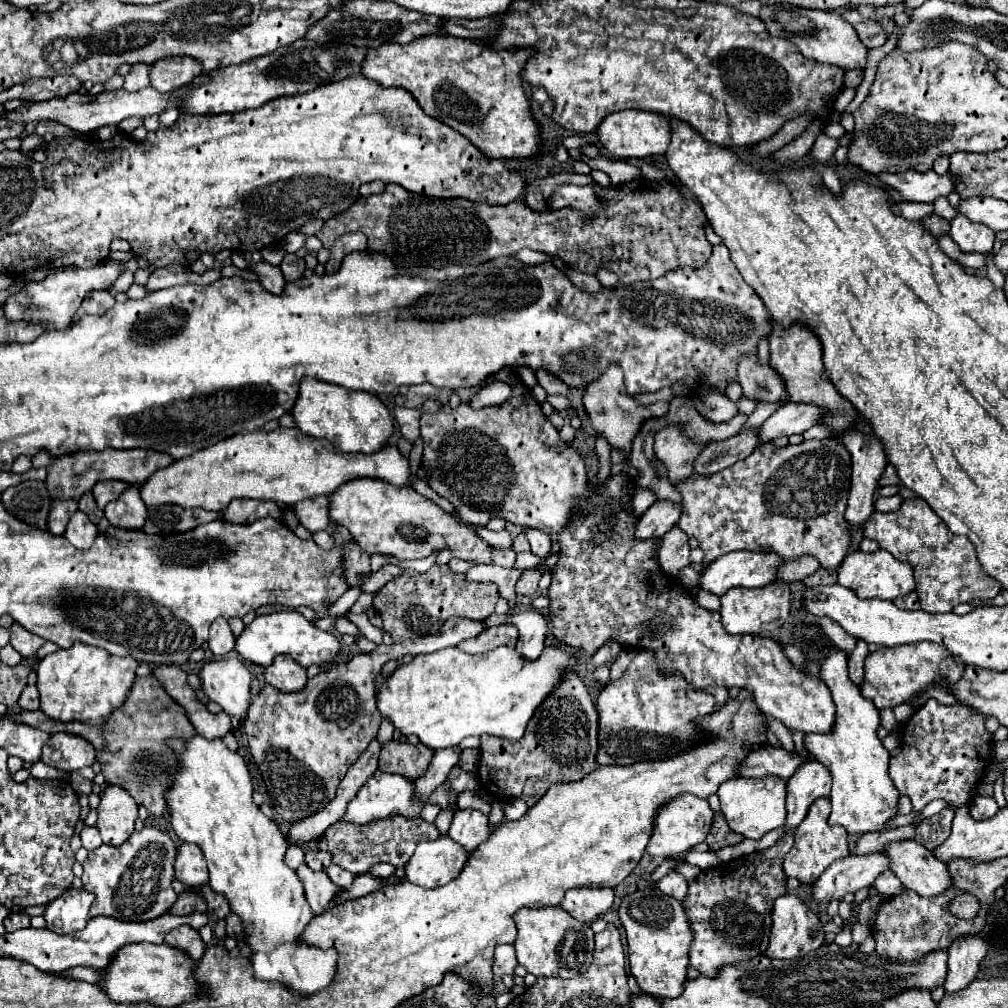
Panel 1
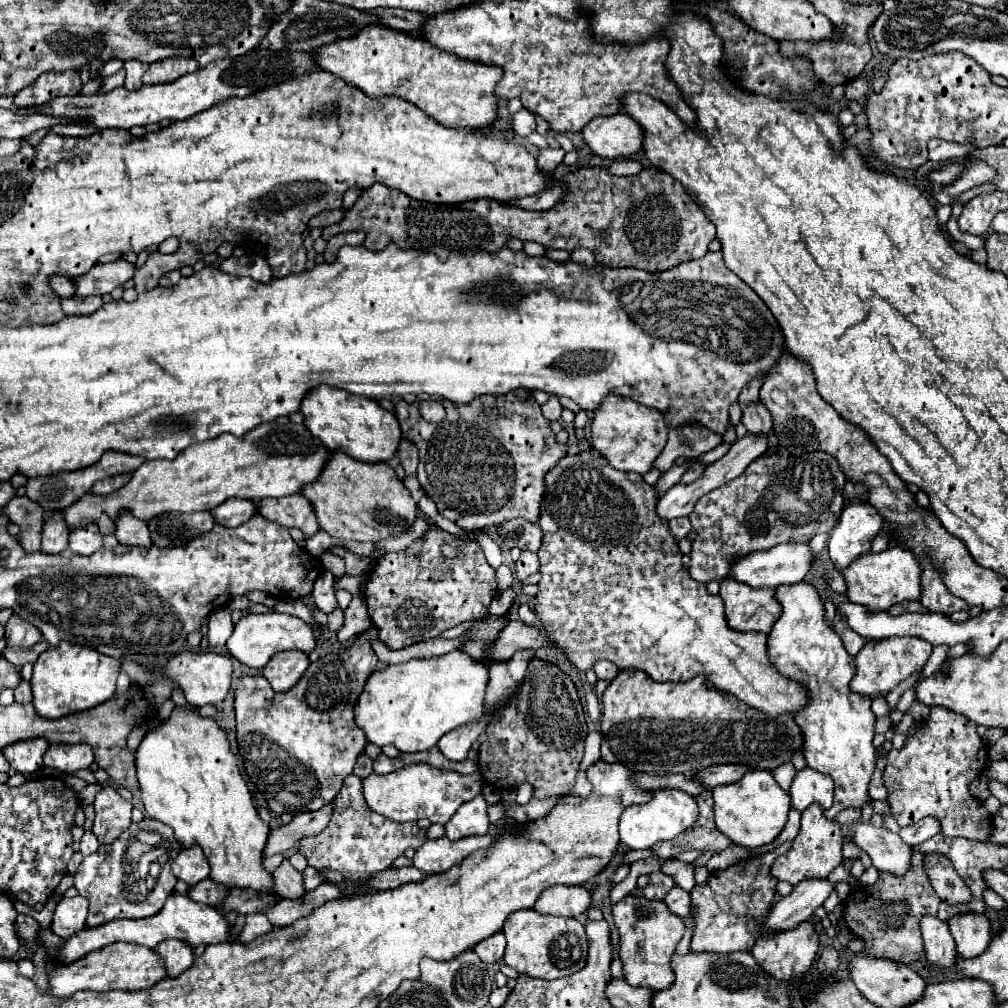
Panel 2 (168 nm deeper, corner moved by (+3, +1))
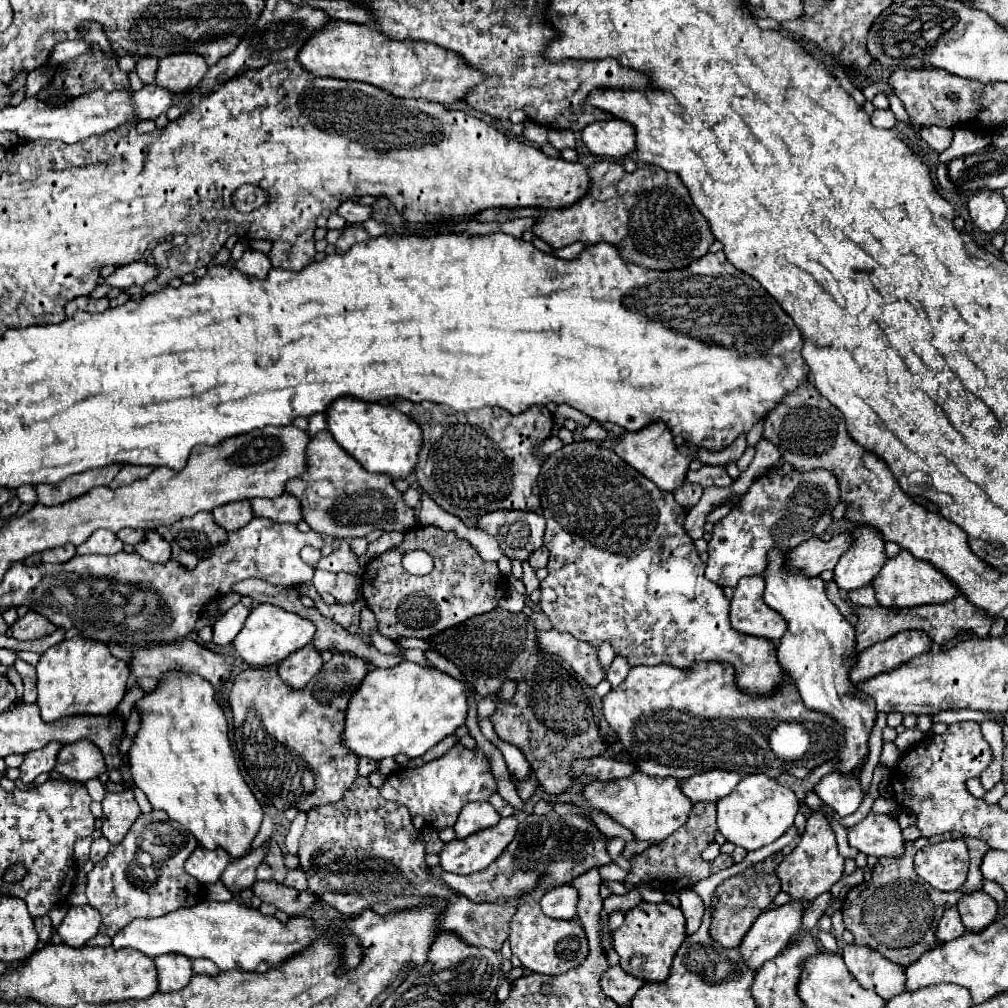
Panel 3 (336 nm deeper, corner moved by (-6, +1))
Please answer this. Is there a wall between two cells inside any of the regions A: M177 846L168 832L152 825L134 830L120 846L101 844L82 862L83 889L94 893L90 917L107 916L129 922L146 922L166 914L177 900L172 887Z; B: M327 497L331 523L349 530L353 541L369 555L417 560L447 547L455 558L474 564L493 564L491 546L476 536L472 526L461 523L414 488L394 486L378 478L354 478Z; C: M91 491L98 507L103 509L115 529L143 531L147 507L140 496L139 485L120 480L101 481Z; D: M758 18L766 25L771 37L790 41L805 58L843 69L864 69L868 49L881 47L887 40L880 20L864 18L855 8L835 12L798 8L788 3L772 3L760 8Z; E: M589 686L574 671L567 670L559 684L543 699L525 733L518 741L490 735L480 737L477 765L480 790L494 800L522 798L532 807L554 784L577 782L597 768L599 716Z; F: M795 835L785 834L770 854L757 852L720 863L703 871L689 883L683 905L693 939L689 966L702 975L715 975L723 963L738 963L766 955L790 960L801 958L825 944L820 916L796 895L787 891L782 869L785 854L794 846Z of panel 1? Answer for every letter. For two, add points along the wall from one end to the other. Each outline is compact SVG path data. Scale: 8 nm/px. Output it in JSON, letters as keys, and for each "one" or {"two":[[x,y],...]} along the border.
{"A":"one","B":"one","C":{"two":[[129,487],[116,499],[111,500],[103,509]]},"D":{"two":[[838,12],[855,30],[861,43],[867,49]]},"E":"one","F":{"two":[[787,893],[781,895],[773,903],[770,931],[767,945],[763,951],[764,954]]}}

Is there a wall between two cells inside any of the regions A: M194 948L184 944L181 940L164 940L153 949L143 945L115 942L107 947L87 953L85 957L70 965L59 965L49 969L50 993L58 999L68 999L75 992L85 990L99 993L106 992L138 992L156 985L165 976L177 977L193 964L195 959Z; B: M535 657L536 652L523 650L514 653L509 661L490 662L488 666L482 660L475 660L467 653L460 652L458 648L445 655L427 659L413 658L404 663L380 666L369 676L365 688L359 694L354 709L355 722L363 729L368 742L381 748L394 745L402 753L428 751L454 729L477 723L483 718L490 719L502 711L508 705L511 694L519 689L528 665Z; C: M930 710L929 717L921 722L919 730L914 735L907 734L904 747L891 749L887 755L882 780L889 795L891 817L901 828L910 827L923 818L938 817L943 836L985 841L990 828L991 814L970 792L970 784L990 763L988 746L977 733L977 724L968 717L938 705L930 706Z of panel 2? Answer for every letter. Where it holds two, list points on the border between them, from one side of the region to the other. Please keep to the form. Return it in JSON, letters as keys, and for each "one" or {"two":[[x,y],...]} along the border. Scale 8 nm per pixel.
{"A":{"two":[[153,950],[163,961],[166,975]]},"B":{"two":[[488,666],[485,702],[488,705],[494,705],[506,698],[508,699]]},"C":"one"}

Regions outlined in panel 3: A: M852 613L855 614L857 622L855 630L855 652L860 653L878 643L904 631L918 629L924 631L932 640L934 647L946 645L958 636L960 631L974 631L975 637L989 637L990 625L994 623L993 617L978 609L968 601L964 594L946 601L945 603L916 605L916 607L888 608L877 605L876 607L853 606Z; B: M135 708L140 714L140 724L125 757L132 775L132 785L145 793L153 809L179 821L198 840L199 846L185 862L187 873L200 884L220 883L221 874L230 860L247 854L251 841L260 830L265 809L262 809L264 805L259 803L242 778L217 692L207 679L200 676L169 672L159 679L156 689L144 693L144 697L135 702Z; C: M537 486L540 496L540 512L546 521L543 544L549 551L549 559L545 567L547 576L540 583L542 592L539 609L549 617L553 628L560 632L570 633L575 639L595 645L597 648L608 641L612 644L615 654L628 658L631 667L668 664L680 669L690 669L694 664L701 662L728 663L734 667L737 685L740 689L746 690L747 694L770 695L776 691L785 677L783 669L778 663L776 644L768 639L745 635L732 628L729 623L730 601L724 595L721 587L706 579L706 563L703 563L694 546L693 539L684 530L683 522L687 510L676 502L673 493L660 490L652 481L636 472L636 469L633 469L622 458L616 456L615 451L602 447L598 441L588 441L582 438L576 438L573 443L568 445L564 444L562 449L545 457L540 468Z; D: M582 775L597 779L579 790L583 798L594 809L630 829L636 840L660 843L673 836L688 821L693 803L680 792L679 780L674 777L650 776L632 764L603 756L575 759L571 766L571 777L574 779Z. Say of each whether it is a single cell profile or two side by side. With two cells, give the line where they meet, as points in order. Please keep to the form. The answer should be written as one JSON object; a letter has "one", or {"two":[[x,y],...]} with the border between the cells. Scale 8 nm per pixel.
{"A":"one","B":{"two":[[199,846],[210,849],[216,847],[223,848],[231,858]]},"C":"one","D":{"two":[[637,770],[627,776],[597,780]]}}

